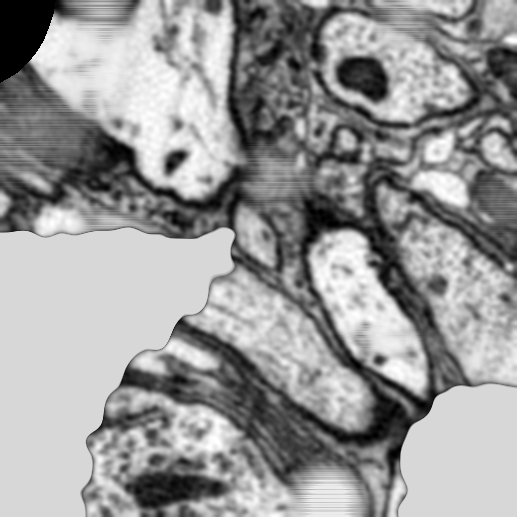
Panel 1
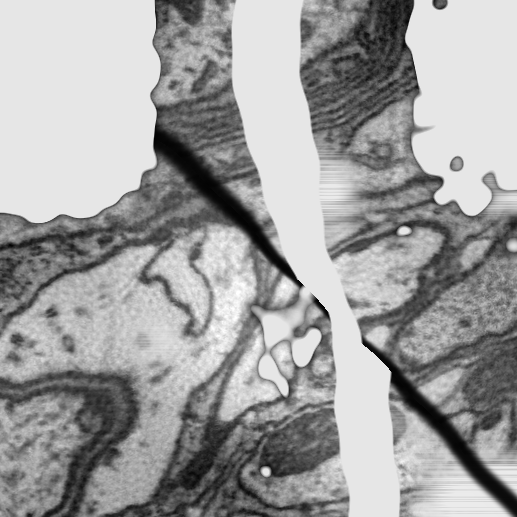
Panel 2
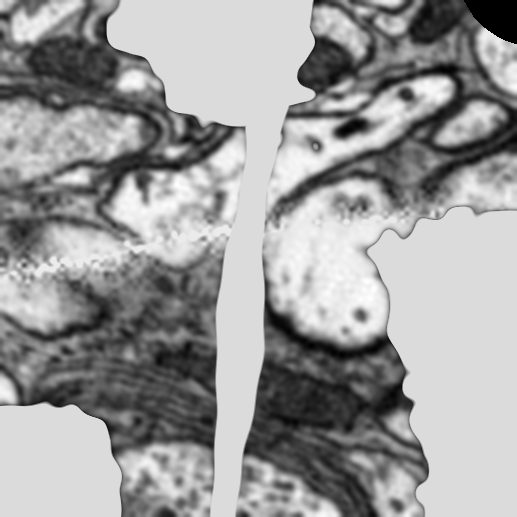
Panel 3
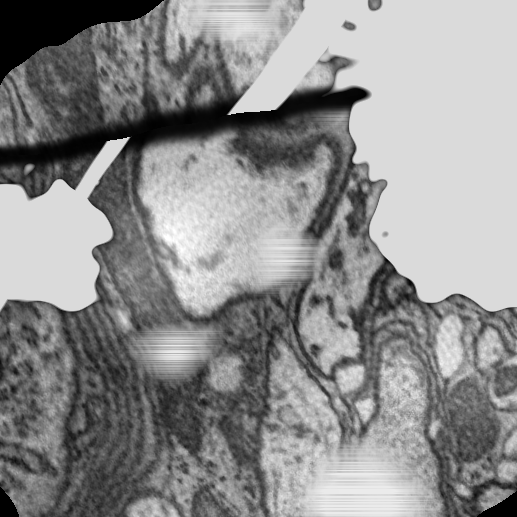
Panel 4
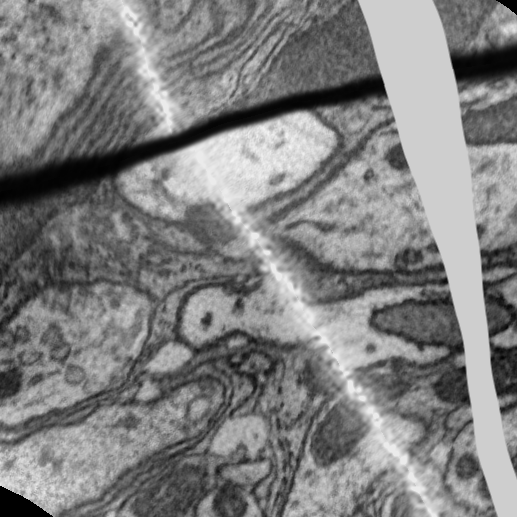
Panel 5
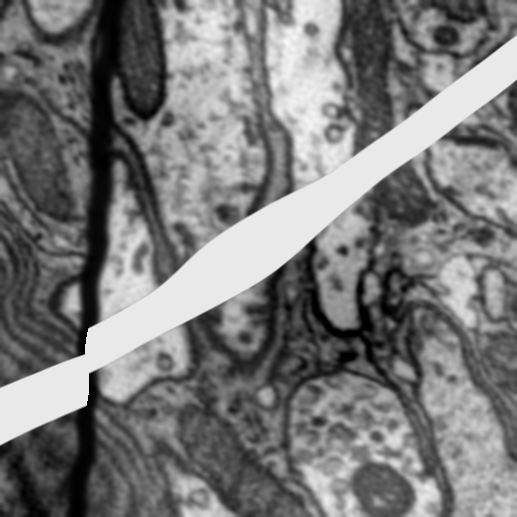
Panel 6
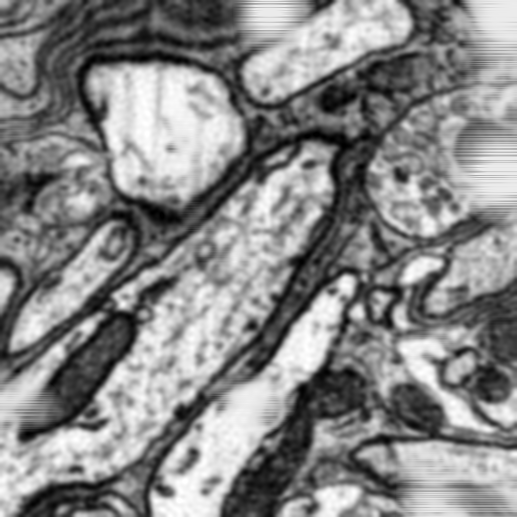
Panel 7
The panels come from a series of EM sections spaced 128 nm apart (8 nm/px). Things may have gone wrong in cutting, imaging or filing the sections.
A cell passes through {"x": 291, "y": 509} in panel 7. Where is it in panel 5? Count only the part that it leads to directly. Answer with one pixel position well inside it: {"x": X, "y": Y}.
{"x": 457, "y": 420}

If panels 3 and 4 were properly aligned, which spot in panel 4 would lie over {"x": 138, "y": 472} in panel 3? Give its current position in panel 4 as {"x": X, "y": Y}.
{"x": 65, "y": 400}

